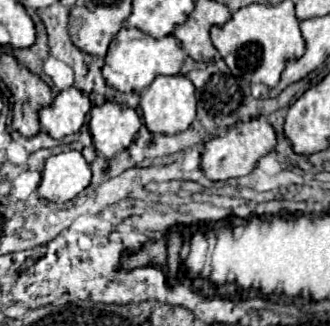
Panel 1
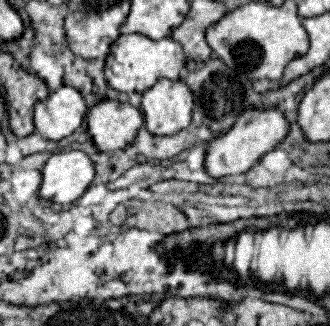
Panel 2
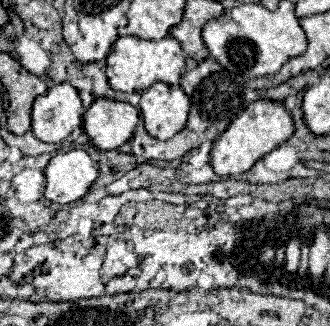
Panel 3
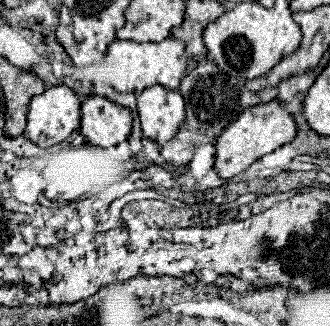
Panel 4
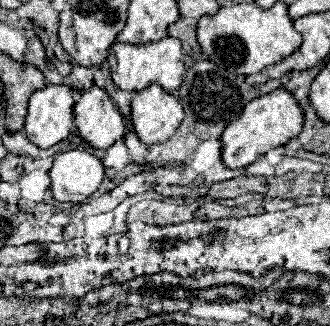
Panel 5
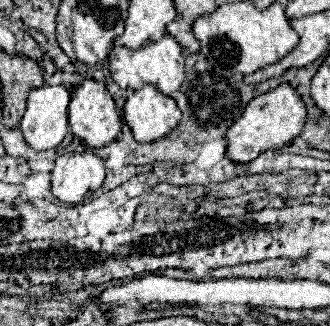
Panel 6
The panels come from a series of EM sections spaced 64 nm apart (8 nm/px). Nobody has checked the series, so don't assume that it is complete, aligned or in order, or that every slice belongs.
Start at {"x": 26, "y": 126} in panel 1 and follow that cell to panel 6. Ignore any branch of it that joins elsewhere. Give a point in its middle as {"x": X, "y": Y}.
{"x": 20, "y": 75}

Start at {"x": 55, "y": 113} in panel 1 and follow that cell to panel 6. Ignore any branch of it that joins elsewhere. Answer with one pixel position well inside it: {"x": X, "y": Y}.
{"x": 45, "y": 124}

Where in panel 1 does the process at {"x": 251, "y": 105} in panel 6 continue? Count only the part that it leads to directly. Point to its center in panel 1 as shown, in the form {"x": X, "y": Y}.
{"x": 235, "y": 156}

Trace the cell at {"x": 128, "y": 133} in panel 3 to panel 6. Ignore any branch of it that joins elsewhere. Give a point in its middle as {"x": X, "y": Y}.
{"x": 92, "y": 115}

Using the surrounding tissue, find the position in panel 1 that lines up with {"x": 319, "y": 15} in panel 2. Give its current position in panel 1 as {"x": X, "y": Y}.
{"x": 314, "y": 16}

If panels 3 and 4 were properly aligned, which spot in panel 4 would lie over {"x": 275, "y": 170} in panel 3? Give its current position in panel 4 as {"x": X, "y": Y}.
{"x": 272, "y": 169}

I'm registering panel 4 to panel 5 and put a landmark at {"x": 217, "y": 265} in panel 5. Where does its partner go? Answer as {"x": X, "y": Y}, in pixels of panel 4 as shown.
{"x": 217, "y": 264}

